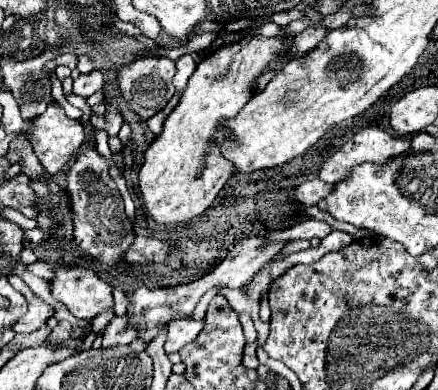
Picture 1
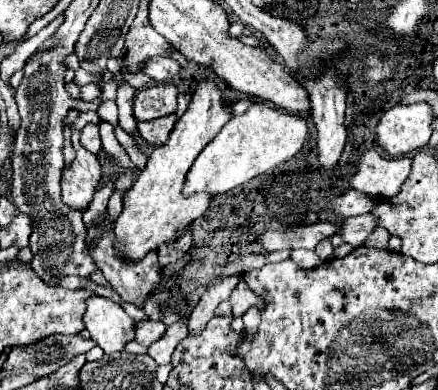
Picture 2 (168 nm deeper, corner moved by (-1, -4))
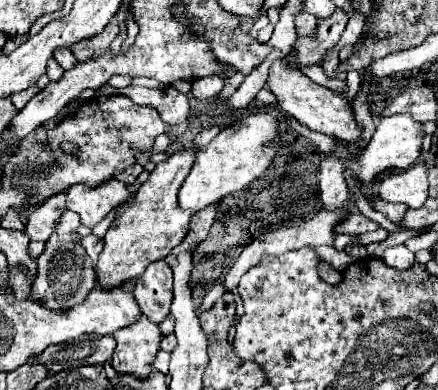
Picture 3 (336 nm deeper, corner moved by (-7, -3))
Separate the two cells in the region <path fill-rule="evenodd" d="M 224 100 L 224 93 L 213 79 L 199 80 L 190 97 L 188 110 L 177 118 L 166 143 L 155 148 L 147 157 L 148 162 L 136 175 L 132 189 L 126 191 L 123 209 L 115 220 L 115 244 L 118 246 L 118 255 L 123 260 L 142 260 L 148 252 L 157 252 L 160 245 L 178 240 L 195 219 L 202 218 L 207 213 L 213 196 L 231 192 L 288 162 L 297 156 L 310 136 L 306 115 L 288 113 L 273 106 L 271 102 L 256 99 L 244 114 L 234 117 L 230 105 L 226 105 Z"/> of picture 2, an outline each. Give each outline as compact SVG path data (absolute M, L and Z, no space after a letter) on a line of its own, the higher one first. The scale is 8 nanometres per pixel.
M213 79L199 80L190 97L188 110L177 118L166 143L155 148L147 157L148 162L136 175L132 189L126 191L123 209L115 220L115 244L123 260L139 261L148 252L157 252L160 245L178 240L195 219L207 213L213 196L205 192L187 196L183 193L183 187L198 154L232 119L232 109L224 100L224 93Z
M256 99L244 114L232 116L198 154L185 177L183 193L189 196L205 192L218 196L231 192L297 156L310 133L306 115L288 113L271 102Z

